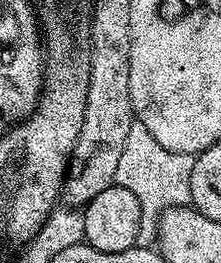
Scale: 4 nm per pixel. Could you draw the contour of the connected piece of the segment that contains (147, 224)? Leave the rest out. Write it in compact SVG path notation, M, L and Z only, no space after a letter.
M136 120L128 128L128 140L124 140L124 152L120 152L120 164L116 164L117 185L128 188L136 200L140 200L140 232L138 245L153 247L158 237L158 222L168 208L189 206L190 181L195 155L168 152L152 137L152 132Z

